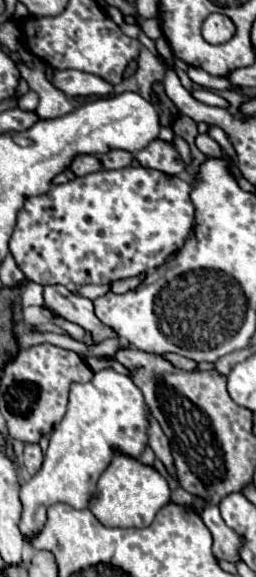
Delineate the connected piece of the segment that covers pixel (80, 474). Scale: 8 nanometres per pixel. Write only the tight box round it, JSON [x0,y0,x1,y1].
[19,368,147,542]

